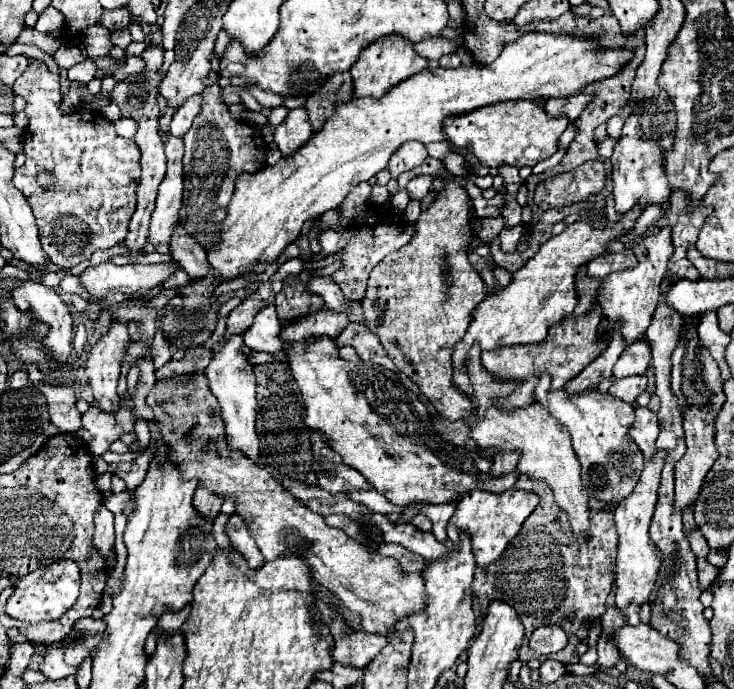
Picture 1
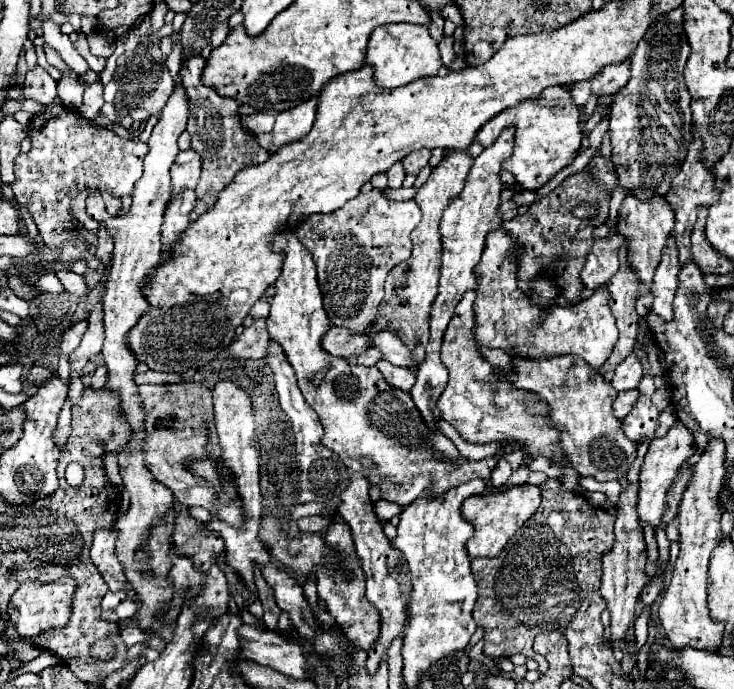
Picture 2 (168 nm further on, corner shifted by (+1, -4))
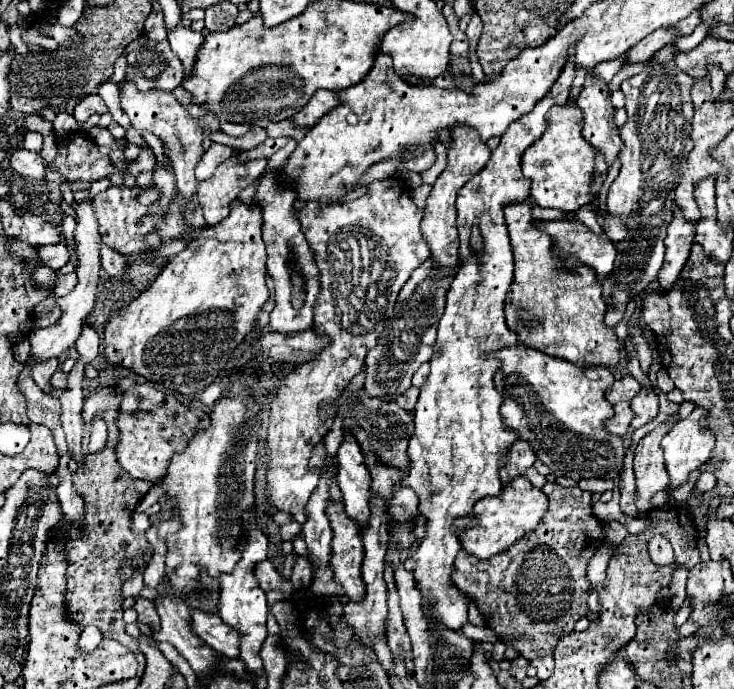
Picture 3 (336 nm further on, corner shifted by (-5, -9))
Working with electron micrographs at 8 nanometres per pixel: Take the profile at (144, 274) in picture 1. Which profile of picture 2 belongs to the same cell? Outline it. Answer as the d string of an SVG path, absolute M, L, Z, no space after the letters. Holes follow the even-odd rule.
M59 270L57 272L57 278L61 280L63 288L69 294L75 294L79 298L85 298L89 294L89 286L87 286L87 282L85 282L85 278L81 274L75 274L71 270Z

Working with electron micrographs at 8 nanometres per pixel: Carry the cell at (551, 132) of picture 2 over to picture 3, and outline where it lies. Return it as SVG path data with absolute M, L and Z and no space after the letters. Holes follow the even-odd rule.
M573 109L573 117L549 117L549 125L539 141L535 141L521 159L521 169L531 179L531 197L539 207L557 207L575 211L591 203L607 177L607 163L593 145L581 137L581 109Z

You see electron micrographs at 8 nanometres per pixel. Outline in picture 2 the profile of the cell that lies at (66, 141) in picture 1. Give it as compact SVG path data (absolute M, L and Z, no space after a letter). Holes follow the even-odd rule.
M39 64L33 70L27 70L25 82L21 84L21 98L25 98L25 100L31 98L31 100L39 102L43 106L43 110L31 116L31 122L27 126L27 136L31 138L31 150L27 154L19 154L15 158L15 182L11 184L11 190L13 190L15 198L19 198L21 204L25 204L27 210L31 212L31 216L39 228L39 234L43 238L43 244L55 254L55 258L59 262L63 262L67 266L75 260L81 260L85 256L85 252L89 250L87 240L81 236L79 228L75 228L75 224L73 224L73 218L75 218L71 212L73 198L77 198L79 194L89 192L89 190L107 192L115 198L133 196L135 182L139 180L139 176L143 172L143 158L149 152L149 148L147 148L147 144L143 144L139 140L129 140L129 138L117 136L111 128L93 126L93 124L89 124L91 120L83 118L77 110L65 106L57 94L57 82Z

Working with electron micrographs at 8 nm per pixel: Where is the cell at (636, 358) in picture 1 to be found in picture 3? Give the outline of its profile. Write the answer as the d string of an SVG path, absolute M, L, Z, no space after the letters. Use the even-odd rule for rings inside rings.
M625 375L623 379L619 379L619 381L613 383L613 387L605 393L605 399L611 405L615 405L619 401L631 401L639 393L639 389L641 389L641 385L631 375Z

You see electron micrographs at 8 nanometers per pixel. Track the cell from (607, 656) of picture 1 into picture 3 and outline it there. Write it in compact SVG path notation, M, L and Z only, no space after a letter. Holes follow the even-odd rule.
M667 417L657 429L645 435L635 449L635 479L637 479L637 507L641 509L641 517L651 509L651 497L659 491L671 487L669 473L663 461L661 439L669 433L669 429L677 423L677 417Z

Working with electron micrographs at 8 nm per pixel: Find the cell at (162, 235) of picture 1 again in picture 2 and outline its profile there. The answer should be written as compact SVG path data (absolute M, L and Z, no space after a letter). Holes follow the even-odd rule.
M179 152L171 166L171 198L181 194L185 188L195 188L201 174L201 156L197 152Z

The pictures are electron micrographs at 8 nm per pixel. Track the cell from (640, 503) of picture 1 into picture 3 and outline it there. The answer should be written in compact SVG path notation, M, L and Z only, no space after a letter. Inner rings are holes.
M697 407L687 419L673 425L673 429L661 441L667 473L673 481L671 489L685 483L693 469L699 469L711 459L715 435L701 423L705 417L707 409Z

